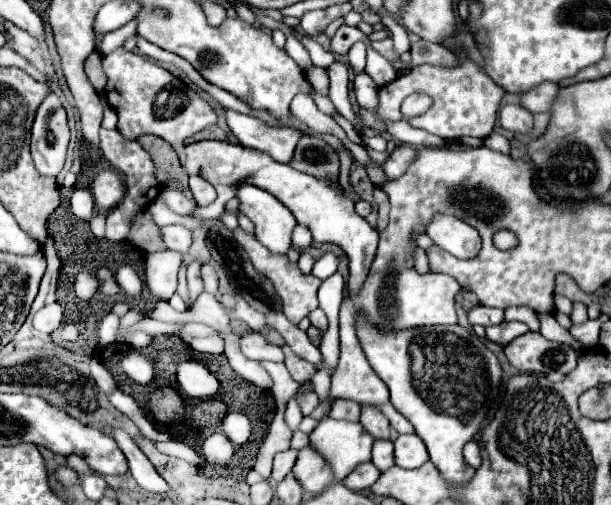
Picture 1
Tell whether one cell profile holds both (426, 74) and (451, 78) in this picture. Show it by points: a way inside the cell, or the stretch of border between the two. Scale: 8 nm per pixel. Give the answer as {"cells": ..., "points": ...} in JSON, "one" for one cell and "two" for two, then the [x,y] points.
{"cells":"one","points":[[438,74]]}

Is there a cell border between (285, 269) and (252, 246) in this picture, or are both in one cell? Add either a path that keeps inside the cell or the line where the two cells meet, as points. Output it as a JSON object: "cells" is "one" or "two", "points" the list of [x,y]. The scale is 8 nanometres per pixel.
{"cells":"one","points":[[269,262]]}

